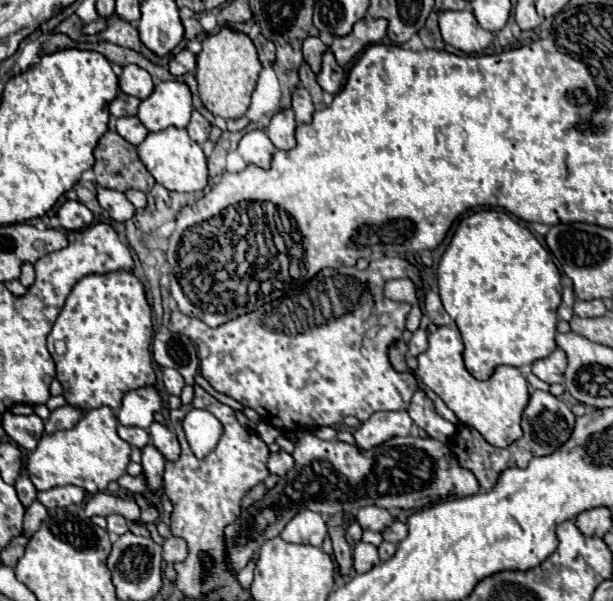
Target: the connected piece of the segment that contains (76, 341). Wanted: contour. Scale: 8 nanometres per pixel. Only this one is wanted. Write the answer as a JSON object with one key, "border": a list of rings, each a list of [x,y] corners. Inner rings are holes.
{"border":[[[108,273],[108,275],[88,275],[76,283],[62,313],[58,315],[50,335],[48,351],[56,361],[56,379],[62,383],[64,399],[84,411],[94,407],[112,407],[118,409],[124,393],[140,387],[148,387],[156,382],[152,351],[152,313],[146,303],[144,285],[134,273]]]}

